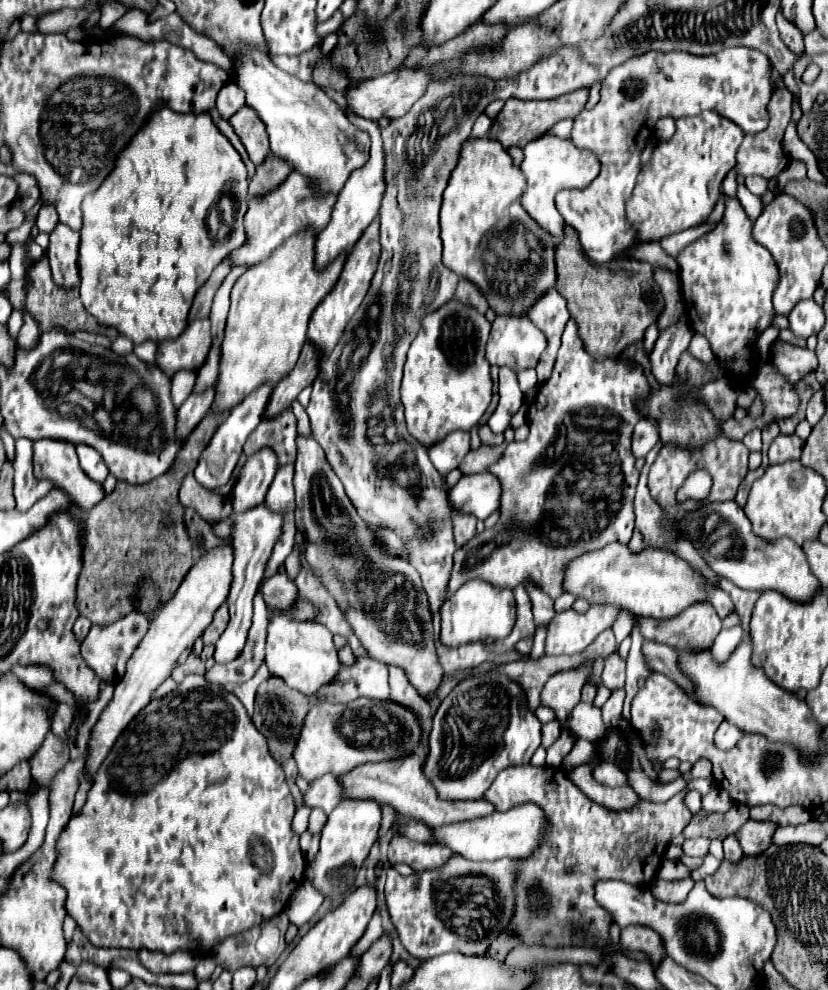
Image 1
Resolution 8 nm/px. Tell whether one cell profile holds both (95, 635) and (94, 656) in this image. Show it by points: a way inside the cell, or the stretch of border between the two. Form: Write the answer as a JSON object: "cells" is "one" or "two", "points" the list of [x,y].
{"cells":"one","points":[[95,646]]}

